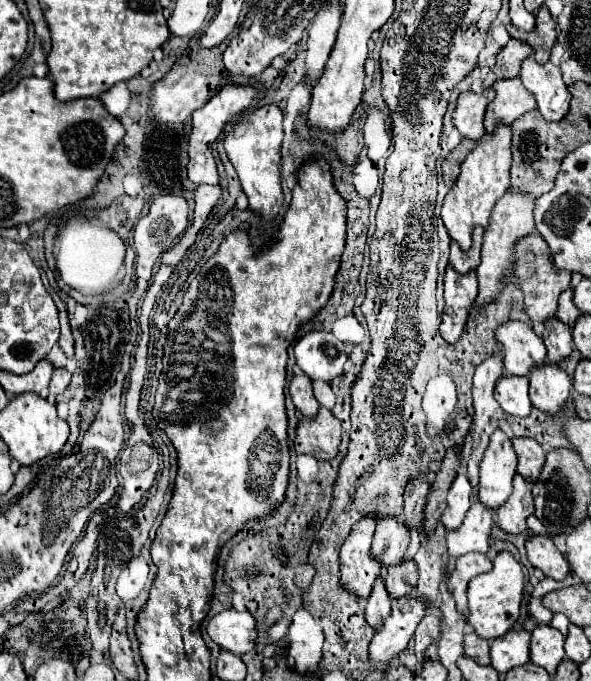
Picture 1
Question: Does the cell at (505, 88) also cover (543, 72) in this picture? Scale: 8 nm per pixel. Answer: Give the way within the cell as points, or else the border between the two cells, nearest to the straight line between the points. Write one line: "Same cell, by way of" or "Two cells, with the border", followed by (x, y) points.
Two cells, with the border (519, 76), (521, 78), (521, 81), (523, 82), (523, 85), (533, 94), (533, 97), (535, 98), (537, 104), (537, 108)

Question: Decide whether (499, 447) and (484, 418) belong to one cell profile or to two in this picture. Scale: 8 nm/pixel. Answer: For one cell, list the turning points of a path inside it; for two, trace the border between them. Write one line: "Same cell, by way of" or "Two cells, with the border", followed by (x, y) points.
Two cells, with the border (477, 499), (478, 488), (480, 483), (480, 464), (483, 460), (485, 451), (489, 446), (491, 435), (498, 428)

